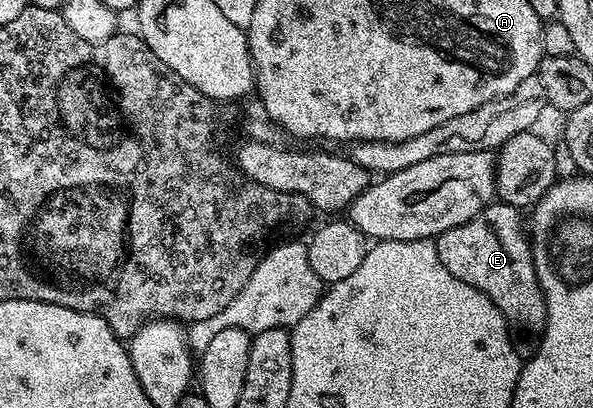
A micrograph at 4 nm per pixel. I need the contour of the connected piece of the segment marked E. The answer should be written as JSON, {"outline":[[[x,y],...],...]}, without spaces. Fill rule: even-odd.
{"outline":[[[492,201],[477,217],[465,221],[465,225],[457,225],[453,229],[445,229],[445,233],[435,236],[433,242],[437,249],[437,257],[441,257],[441,265],[453,273],[461,281],[473,285],[481,293],[485,293],[497,309],[501,309],[503,316],[507,318],[508,324],[520,323],[529,330],[538,332],[547,314],[545,297],[539,287],[539,278],[535,272],[537,262],[536,256],[531,256],[531,247],[523,236],[523,219],[520,208],[514,207],[512,203]]]}

